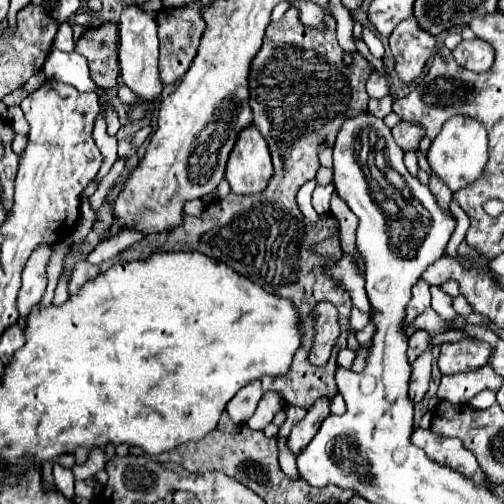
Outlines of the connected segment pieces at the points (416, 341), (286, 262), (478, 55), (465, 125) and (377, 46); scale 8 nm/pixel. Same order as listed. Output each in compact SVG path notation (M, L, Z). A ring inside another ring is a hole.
M423 329L417 331L417 333L413 333L413 335L409 337L409 351L407 351L409 363L413 363L423 351L431 351L431 349L433 349L433 345L431 345L431 339L433 339L433 337L435 337L433 333L425 333Z
M289 9L285 13L285 17L277 23L271 21L267 27L267 33L263 37L263 47L257 53L257 57L253 59L251 75L249 75L251 109L255 115L253 125L257 125L259 133L265 137L265 141L271 149L273 167L275 167L275 173L269 181L269 187L259 195L247 195L247 197L239 197L239 195L229 193L225 199L215 201L215 205L209 203L209 207L205 207L205 211L199 217L185 215L183 223L177 225L177 229L169 229L169 233L151 233L149 237L143 237L139 243L135 243L133 247L119 253L119 259L127 263L133 259L147 257L155 249L159 249L159 251L201 251L213 259L219 259L221 263L227 263L239 275L251 279L253 283L261 285L269 293L289 297L295 305L299 305L301 319L303 319L301 325L305 329L305 339L301 343L301 349L295 353L291 369L285 377L263 377L261 387L263 387L263 393L277 391L283 397L283 403L303 407L303 409L309 409L321 397L333 399L337 395L337 385L335 385L337 353L339 353L339 349L347 347L349 315L353 309L349 291L339 281L335 281L333 277L329 277L325 273L325 269L329 265L333 265L333 261L329 257L313 251L313 245L317 245L325 237L339 235L337 219L333 215L321 215L319 221L313 223L313 221L305 219L305 215L299 211L299 205L295 201L299 187L307 179L313 179L317 169L319 169L319 159L317 159L319 151L323 147L327 147L327 141L335 141L345 119L367 111L369 95L365 91L365 83L373 73L373 65L359 51L353 53L353 61L349 65L345 63L343 57L345 57L345 51L341 49L341 45L337 45L335 21L329 13L325 15L325 33L321 33L321 29L309 29L307 25L301 25L301 19L297 17L297 9ZM319 301L329 301L337 307L339 325L341 325L341 337L337 341L337 347L333 347L333 355L331 355L329 363L323 367L315 367L309 363L309 349L313 347L313 333L315 333L315 315L313 313L315 313L315 305Z
M483 39L461 41L453 49L453 57L461 67L475 71L475 73L487 73L493 67L493 61L495 61L493 47Z
M465 115L451 117L451 121L445 121L445 125L441 127L441 133L431 143L427 159L429 159L431 169L441 177L441 181L447 183L447 187L453 193L459 191L461 187L475 181L481 175L481 171L487 163L487 133L485 133L485 127L479 121L473 121L471 117L465 117Z
M363 26L363 41L375 58L382 59L384 57L385 50L381 40L366 26Z

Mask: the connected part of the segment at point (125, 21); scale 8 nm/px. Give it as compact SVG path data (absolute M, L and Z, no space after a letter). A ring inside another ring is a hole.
M139 5L125 7L119 21L119 67L123 73L123 81L131 87L143 103L155 101L163 89L157 71L159 57L159 41L157 41L157 21L155 11L143 11Z

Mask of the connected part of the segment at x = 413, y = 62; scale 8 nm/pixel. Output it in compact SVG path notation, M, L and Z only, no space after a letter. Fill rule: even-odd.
M409 17L397 25L395 33L389 37L389 45L395 57L395 71L405 83L411 83L421 75L427 59L435 53L437 39L425 33L415 17Z

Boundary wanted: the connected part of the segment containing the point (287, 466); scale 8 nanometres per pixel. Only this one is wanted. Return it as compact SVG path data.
M279 437L277 441L279 441L279 463L281 463L283 473L289 479L299 479L299 473L295 467L295 455L287 449L287 437Z

